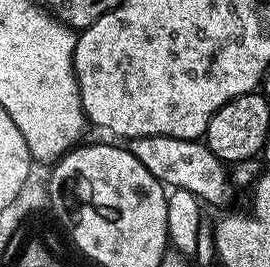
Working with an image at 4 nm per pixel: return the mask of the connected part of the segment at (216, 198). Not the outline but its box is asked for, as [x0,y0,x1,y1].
[142,135,227,204]

